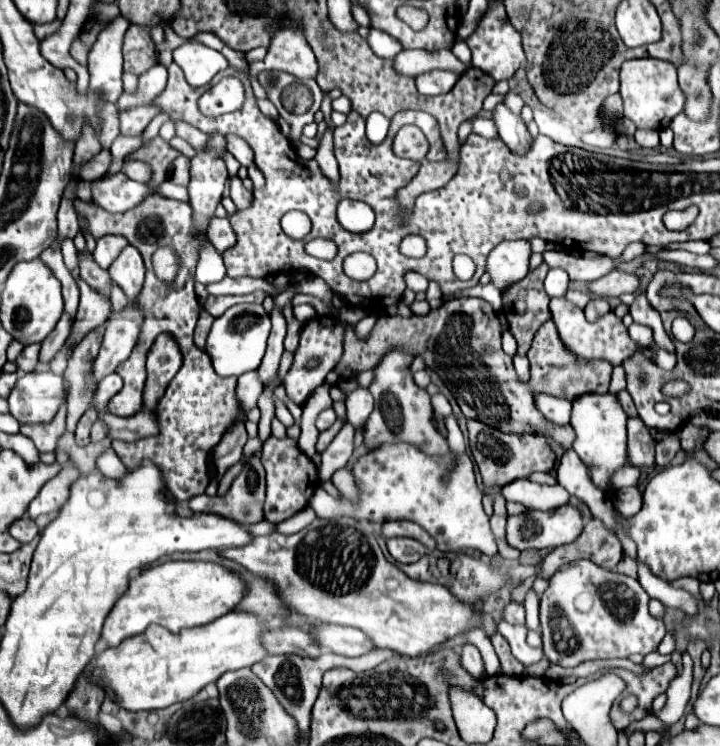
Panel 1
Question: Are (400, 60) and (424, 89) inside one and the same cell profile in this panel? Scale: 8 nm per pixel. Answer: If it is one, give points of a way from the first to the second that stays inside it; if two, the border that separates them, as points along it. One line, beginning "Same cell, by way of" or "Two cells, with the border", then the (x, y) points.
Two cells, with the border (416, 78), (420, 74), (432, 71), (433, 69), (453, 70), (460, 75)

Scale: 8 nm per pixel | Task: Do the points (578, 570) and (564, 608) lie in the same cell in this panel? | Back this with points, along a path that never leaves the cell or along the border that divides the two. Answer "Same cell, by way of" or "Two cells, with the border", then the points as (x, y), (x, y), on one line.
Same cell, by way of (572, 589)

